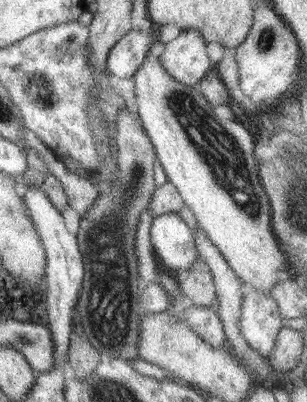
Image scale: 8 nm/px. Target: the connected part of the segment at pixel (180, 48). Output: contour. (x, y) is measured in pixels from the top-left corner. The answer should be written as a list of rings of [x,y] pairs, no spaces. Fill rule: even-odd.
[[[182,29],[179,36],[165,43],[165,49],[158,58],[177,82],[192,87],[197,87],[207,72],[214,68],[207,55],[205,39],[195,29]]]

